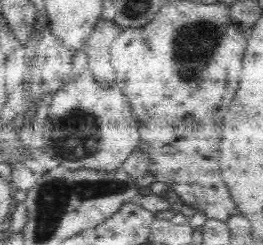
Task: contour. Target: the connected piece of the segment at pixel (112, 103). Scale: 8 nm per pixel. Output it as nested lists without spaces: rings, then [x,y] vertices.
[[[88,70],[64,84],[64,90],[54,96],[52,110],[47,110],[40,146],[64,168],[113,171],[139,148],[138,138],[138,122],[128,106],[128,98],[116,86],[102,88]]]

